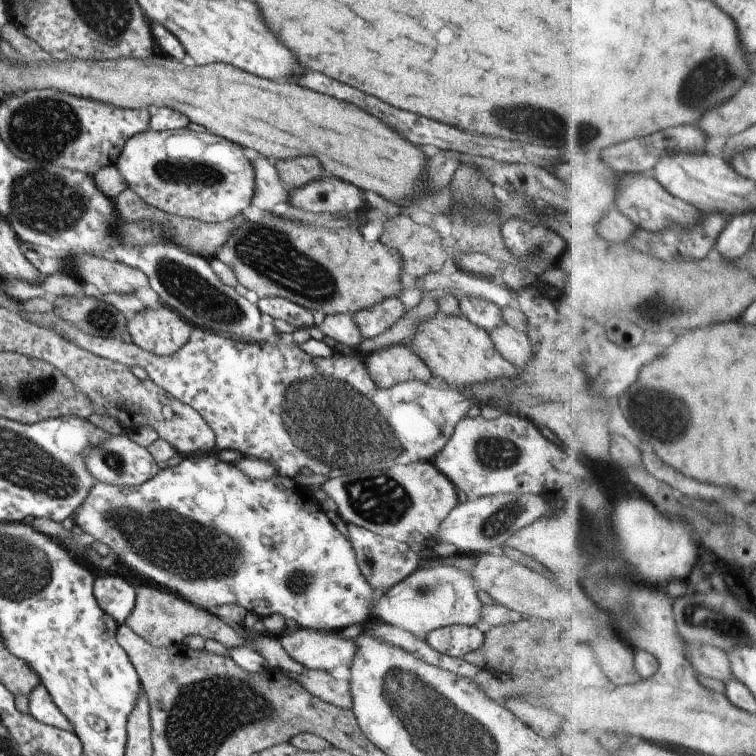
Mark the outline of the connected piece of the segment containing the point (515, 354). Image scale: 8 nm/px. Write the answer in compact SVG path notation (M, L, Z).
M505 322L495 326L491 332L487 332L487 336L493 342L497 354L509 364L513 364L516 369L523 368L533 356L531 344L525 333L522 330L511 328Z

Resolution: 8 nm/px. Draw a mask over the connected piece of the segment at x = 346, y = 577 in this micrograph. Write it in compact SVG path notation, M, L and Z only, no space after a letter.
M208 453L193 456L183 456L181 461L174 466L167 466L159 469L151 480L143 482L139 486L131 488L105 483L94 482L89 490L89 494L83 500L83 504L72 514L73 522L81 528L81 532L87 532L93 540L103 542L113 554L117 555L117 560L129 568L131 574L139 576L141 580L150 582L151 586L168 591L184 601L195 605L201 610L211 613L214 608L233 604L246 610L249 616L265 618L271 614L277 614L282 618L295 620L302 629L324 630L325 632L339 632L353 624L366 625L370 623L371 604L383 592L375 590L371 582L367 582L367 577L363 576L357 568L355 554L351 543L346 540L338 530L330 523L325 516L325 512L320 507L320 503L313 497L308 486L303 486L295 482L294 479L279 476L278 473L271 480L257 480L245 476L235 464L222 462L217 458L217 454Z

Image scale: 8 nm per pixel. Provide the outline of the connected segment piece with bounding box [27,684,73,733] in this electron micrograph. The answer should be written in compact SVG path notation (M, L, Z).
M37 684L27 694L27 706L29 708L29 715L36 718L37 722L73 733L69 720L55 708L55 704L51 702L51 696L47 694L47 690L41 684Z

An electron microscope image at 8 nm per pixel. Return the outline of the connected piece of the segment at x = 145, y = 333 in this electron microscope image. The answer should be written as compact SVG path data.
M160 305L126 318L125 329L133 344L157 356L175 354L189 338L190 324L173 309Z

